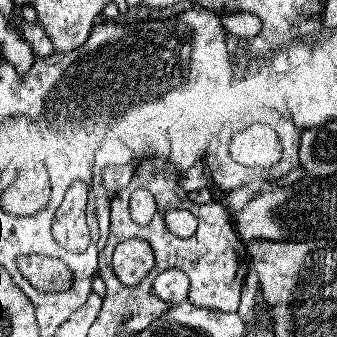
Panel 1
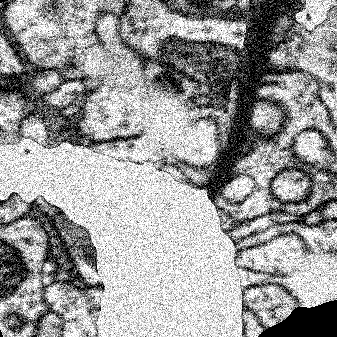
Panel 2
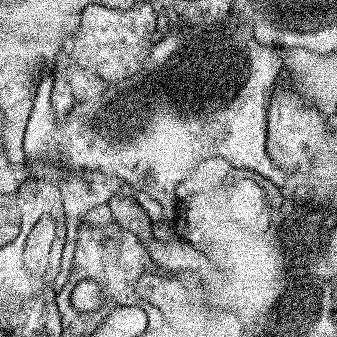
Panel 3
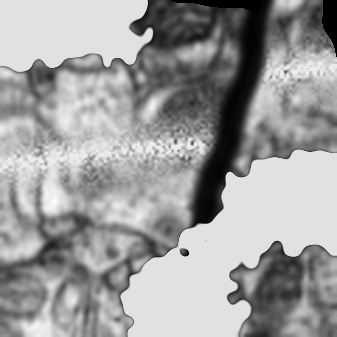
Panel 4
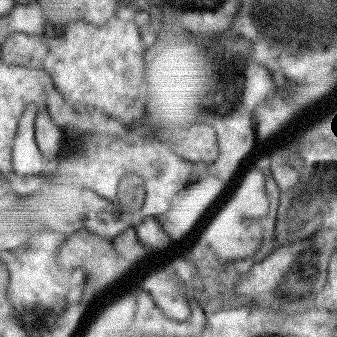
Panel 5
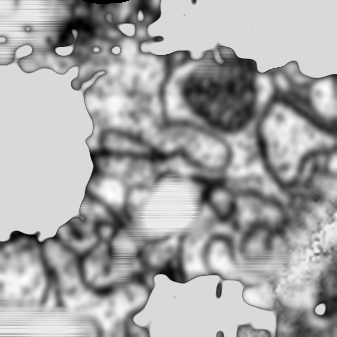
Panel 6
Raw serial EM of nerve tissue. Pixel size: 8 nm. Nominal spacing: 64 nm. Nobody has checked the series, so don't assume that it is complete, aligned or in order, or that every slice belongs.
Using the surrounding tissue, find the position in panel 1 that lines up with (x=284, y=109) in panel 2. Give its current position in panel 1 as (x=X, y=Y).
(x=211, y=268)

